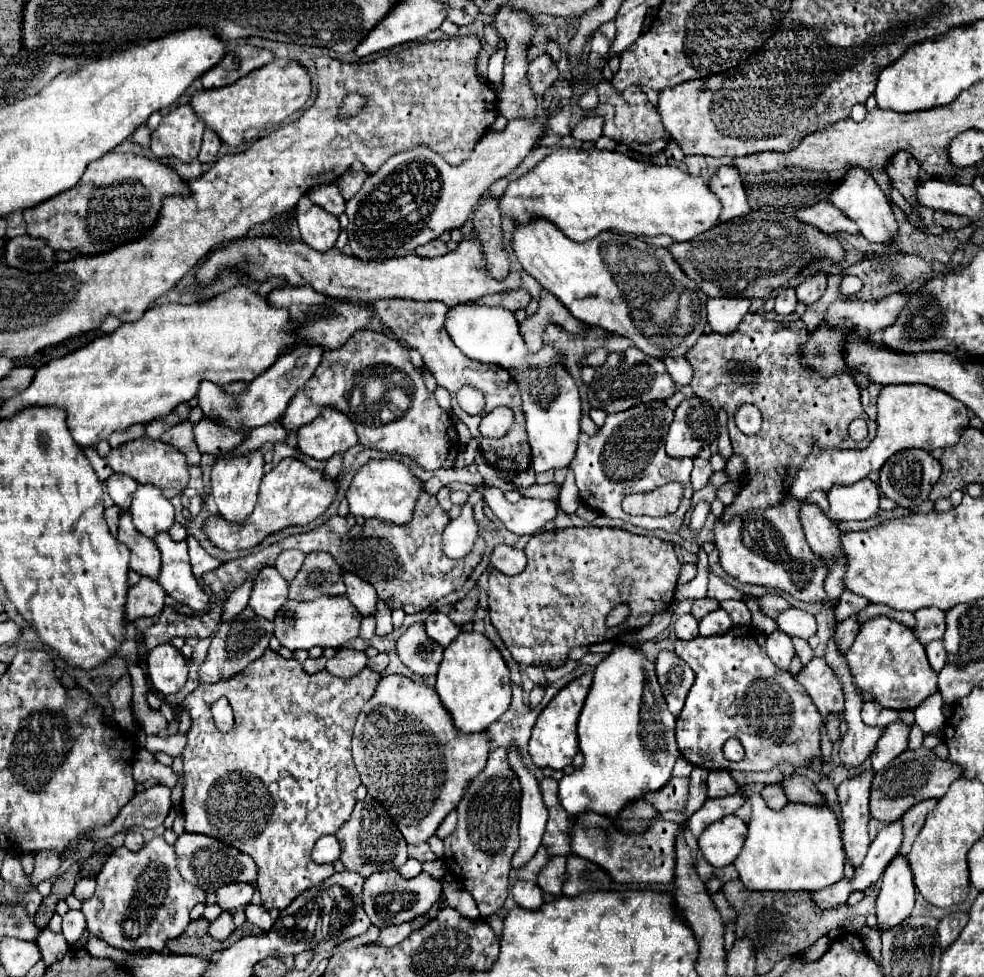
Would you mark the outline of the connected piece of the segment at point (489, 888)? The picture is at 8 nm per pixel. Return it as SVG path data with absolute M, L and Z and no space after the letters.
M496 748L488 756L486 768L478 774L476 780L468 786L468 792L462 796L460 804L456 806L458 812L458 826L456 830L444 838L446 846L446 866L456 874L456 878L462 882L462 886L474 896L480 916L488 918L490 914L498 912L504 906L504 900L508 896L508 874L510 874L510 860L514 852L518 850L518 820L520 820L520 780L516 778L514 770L510 770L508 764L508 752L504 748Z

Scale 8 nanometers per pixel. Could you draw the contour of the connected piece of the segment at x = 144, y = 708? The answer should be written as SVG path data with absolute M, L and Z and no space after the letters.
M130 664L130 676L132 676L132 686L134 686L134 694L132 694L132 704L134 704L134 718L142 724L146 734L158 734L160 730L164 730L168 726L168 722L164 720L164 716L156 710L150 710L146 704L146 678L144 672L138 664Z

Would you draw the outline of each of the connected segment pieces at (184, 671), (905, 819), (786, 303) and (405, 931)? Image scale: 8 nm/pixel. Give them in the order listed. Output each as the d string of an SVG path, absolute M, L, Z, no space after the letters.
M160 644L148 654L148 674L158 694L176 694L188 678L188 664L172 644Z
M924 800L924 802L918 802L916 806L912 806L912 810L908 810L908 814L902 814L902 826L904 826L904 846L900 846L898 854L908 854L918 832L922 830L924 822L926 822L926 816L928 812L936 806L934 800Z
M786 288L776 296L776 306L774 312L776 314L792 314L796 308L796 296L794 296L794 288Z
M416 918L416 920L412 920L412 922L408 922L408 924L400 924L400 926L390 926L390 928L384 928L384 930L380 930L380 936L376 938L376 942L374 944L378 944L378 946L396 946L396 944L400 944L412 930L418 930L418 928L422 928L424 924L426 924L428 920L422 920L422 918Z

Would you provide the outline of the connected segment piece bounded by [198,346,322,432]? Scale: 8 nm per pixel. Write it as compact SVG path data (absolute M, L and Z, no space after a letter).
M298 346L292 352L282 354L264 374L254 378L250 382L250 386L244 388L244 394L236 394L236 398L232 398L232 394L224 394L222 386L216 386L212 382L202 382L200 392L198 392L200 408L202 408L204 416L212 418L214 422L226 420L222 426L232 426L232 430L248 430L250 432L258 426L278 420L280 414L284 414L284 408L288 406L294 392L302 384L306 384L306 380L312 378L312 372L320 364L320 358L322 358L320 346Z

